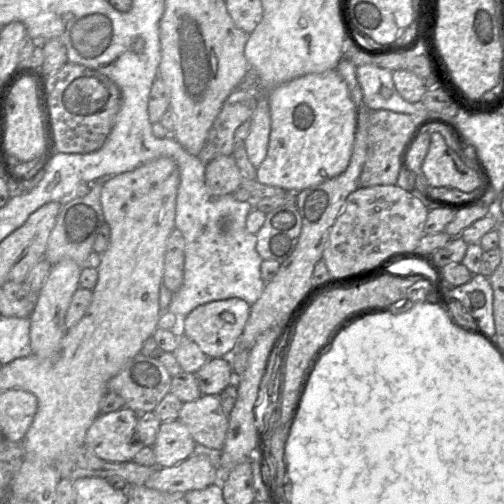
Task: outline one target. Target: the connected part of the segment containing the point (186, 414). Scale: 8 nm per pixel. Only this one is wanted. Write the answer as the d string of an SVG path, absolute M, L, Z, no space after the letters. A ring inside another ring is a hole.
M201 395L194 401L184 402L178 419L187 426L200 449L210 453L222 450L228 430L228 414L223 411L219 396Z

